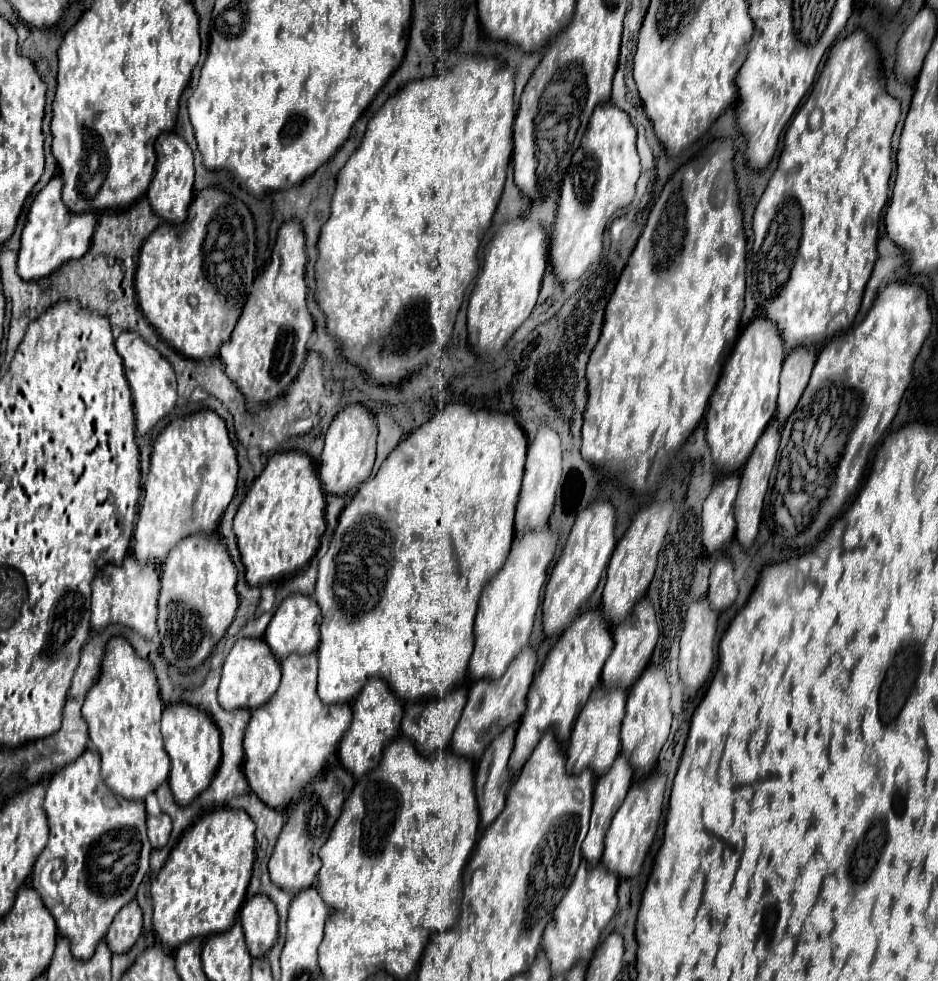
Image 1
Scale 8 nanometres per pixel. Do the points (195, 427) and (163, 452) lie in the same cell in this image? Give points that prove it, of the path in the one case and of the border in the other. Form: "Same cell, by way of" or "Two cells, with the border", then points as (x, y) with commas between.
Same cell, by way of (191, 419), (176, 432)

